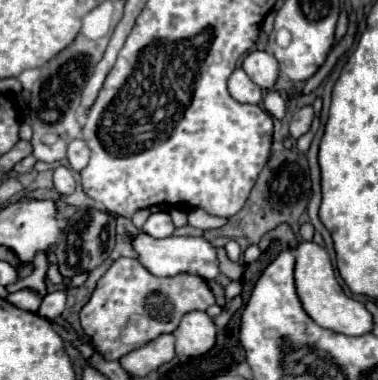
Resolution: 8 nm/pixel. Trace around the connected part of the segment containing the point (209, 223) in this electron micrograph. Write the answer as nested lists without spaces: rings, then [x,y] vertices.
[[[194,208],[188,215],[188,223],[192,224],[194,228],[200,228],[200,230],[214,230],[214,228],[220,228],[228,222],[228,218],[218,218],[218,216],[210,216],[208,212],[200,210],[200,208]]]

